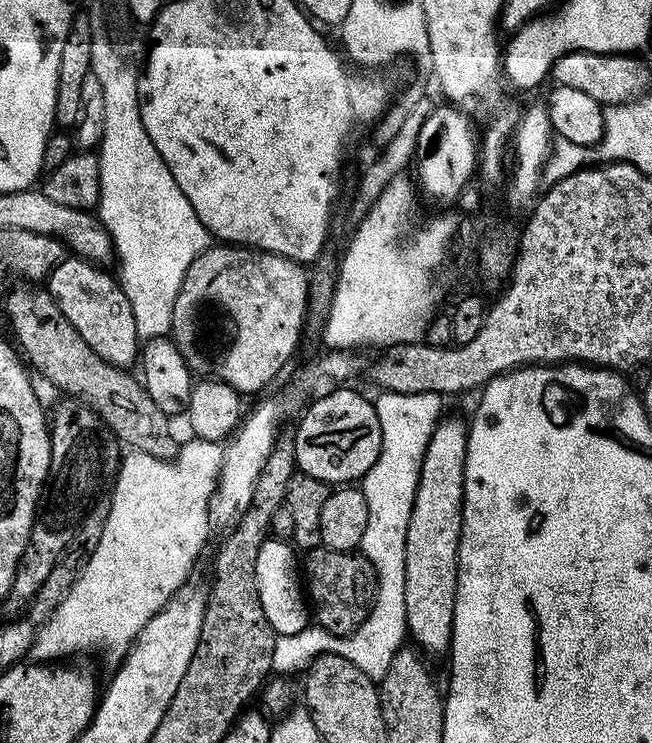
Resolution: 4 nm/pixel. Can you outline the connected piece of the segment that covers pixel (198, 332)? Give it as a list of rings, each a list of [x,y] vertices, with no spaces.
[[[227,242],[209,246],[205,252],[198,254],[198,258],[194,258],[194,262],[190,262],[190,270],[186,270],[186,278],[178,290],[178,298],[174,298],[174,314],[172,315],[172,331],[170,333],[170,339],[178,346],[178,350],[186,362],[189,372],[193,374],[207,374],[209,377],[226,382],[236,392],[241,394],[262,391],[287,366],[288,359],[295,354],[296,347],[300,344],[300,336],[302,337],[304,332],[304,322],[308,314],[309,273],[306,271],[306,268],[304,272],[304,268],[305,265],[303,263],[291,260],[285,256],[279,256],[273,252],[264,252],[260,248],[233,246]]]

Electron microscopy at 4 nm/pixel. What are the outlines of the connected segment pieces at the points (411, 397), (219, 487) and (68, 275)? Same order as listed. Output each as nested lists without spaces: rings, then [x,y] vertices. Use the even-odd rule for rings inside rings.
[[[393,392],[379,393],[374,403],[378,414],[379,426],[382,428],[382,442],[379,458],[374,466],[362,478],[360,489],[366,498],[369,511],[369,521],[366,522],[365,533],[359,549],[361,553],[375,568],[377,577],[376,597],[373,600],[372,610],[362,626],[364,632],[360,632],[356,642],[364,642],[356,652],[352,648],[350,654],[346,654],[346,660],[358,666],[364,674],[374,681],[383,678],[390,668],[394,654],[403,647],[407,639],[408,623],[406,622],[406,594],[405,594],[405,544],[406,527],[409,526],[410,510],[413,509],[414,494],[417,490],[418,478],[421,474],[422,458],[425,456],[426,446],[433,434],[436,425],[439,424],[442,413],[443,397],[436,392],[423,392],[422,394],[394,394]]]
[[[330,350],[323,354],[324,356],[310,363],[303,370],[302,376],[294,379],[290,386],[258,403],[249,415],[247,413],[241,421],[240,427],[225,445],[219,482],[216,484],[212,504],[209,508],[209,517],[215,525],[228,522],[230,524],[248,508],[253,500],[254,486],[257,484],[261,470],[278,442],[276,430],[281,426],[284,416],[290,416],[296,410],[298,412],[308,399],[316,399],[330,394],[337,387],[351,381],[349,379],[358,368],[355,353],[346,350]]]
[[[65,258],[48,275],[46,291],[95,354],[116,368],[127,369],[130,366],[128,364],[134,363],[135,360],[137,363],[142,341],[136,334],[134,310],[130,310],[130,302],[123,287],[113,273],[111,276],[104,271],[108,270],[90,264],[87,260]]]

